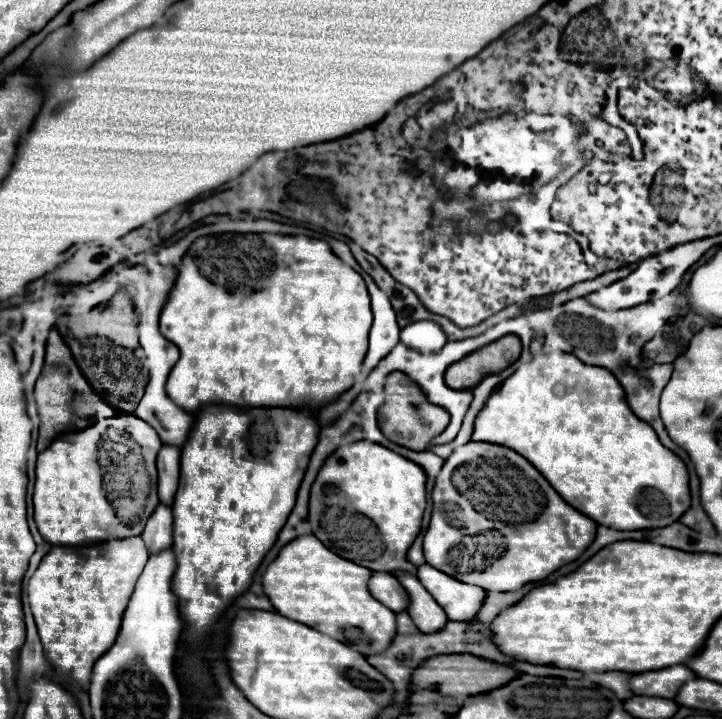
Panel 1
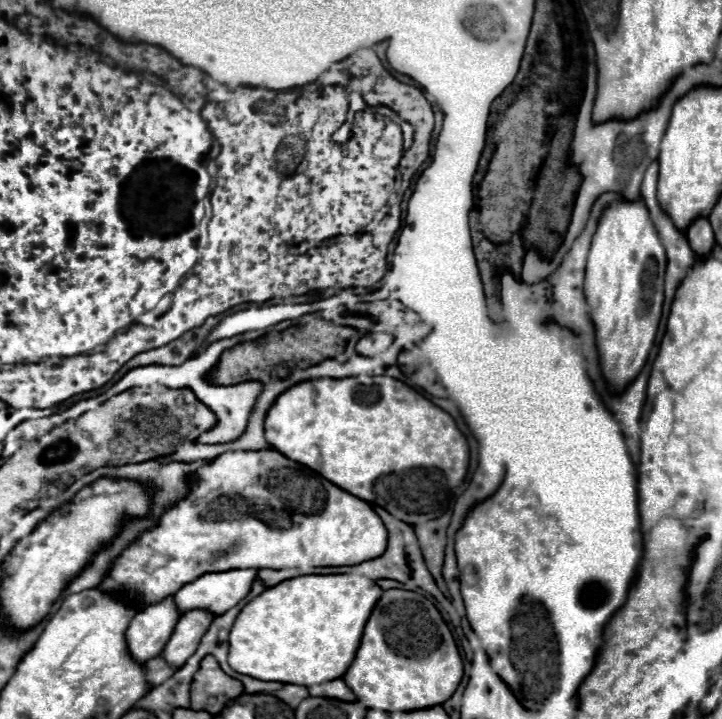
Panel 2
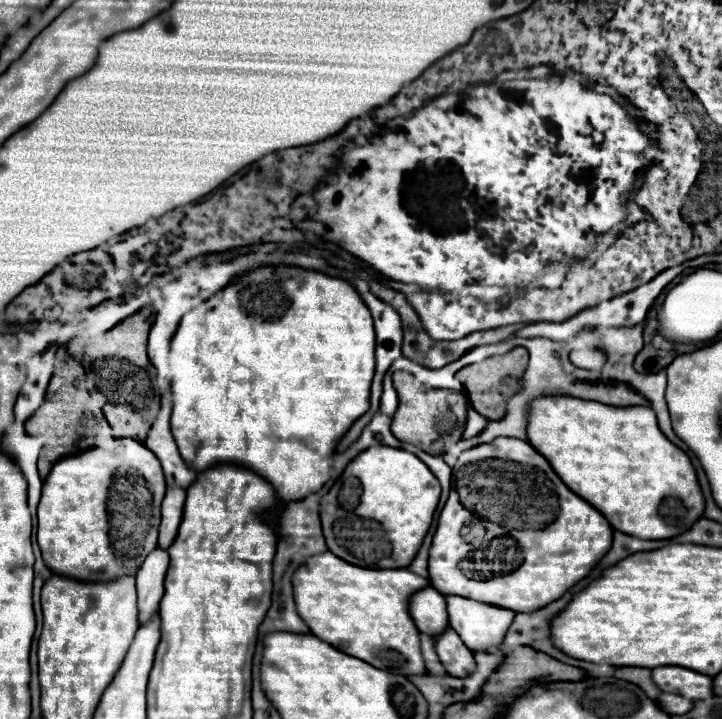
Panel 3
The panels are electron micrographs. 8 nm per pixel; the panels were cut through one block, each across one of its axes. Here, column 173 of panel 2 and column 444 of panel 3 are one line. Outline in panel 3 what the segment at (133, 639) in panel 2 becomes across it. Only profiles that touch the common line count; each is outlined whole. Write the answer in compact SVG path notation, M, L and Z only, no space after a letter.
M424 588L424 590L416 592L416 596L412 596L410 614L412 614L418 630L432 638L440 636L450 626L446 600L434 588Z

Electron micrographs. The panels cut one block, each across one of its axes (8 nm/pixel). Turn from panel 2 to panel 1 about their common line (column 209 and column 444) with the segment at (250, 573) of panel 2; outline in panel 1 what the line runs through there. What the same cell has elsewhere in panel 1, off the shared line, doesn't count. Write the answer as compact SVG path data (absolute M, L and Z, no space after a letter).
M428 564L418 566L418 578L426 590L440 602L448 620L472 622L484 604L486 590L460 582Z

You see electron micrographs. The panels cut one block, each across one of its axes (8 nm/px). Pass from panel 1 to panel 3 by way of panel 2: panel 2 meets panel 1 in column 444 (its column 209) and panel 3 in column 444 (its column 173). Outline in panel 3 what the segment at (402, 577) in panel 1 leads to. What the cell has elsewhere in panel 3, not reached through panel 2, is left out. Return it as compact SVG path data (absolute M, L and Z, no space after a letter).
M448 628L444 634L434 638L434 644L436 644L436 652L438 652L442 664L446 666L448 674L452 674L456 678L466 678L468 674L472 674L476 670L474 654L464 646L464 642L460 640L460 636L454 630Z

